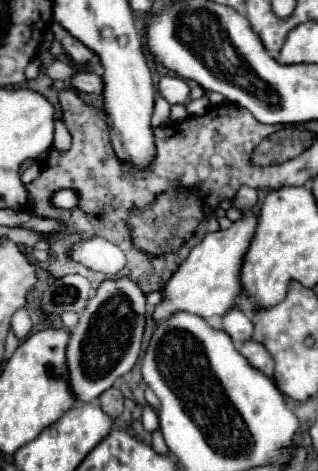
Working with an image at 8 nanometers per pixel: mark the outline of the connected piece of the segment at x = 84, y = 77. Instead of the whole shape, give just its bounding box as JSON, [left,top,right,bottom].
[69,72,103,94]

